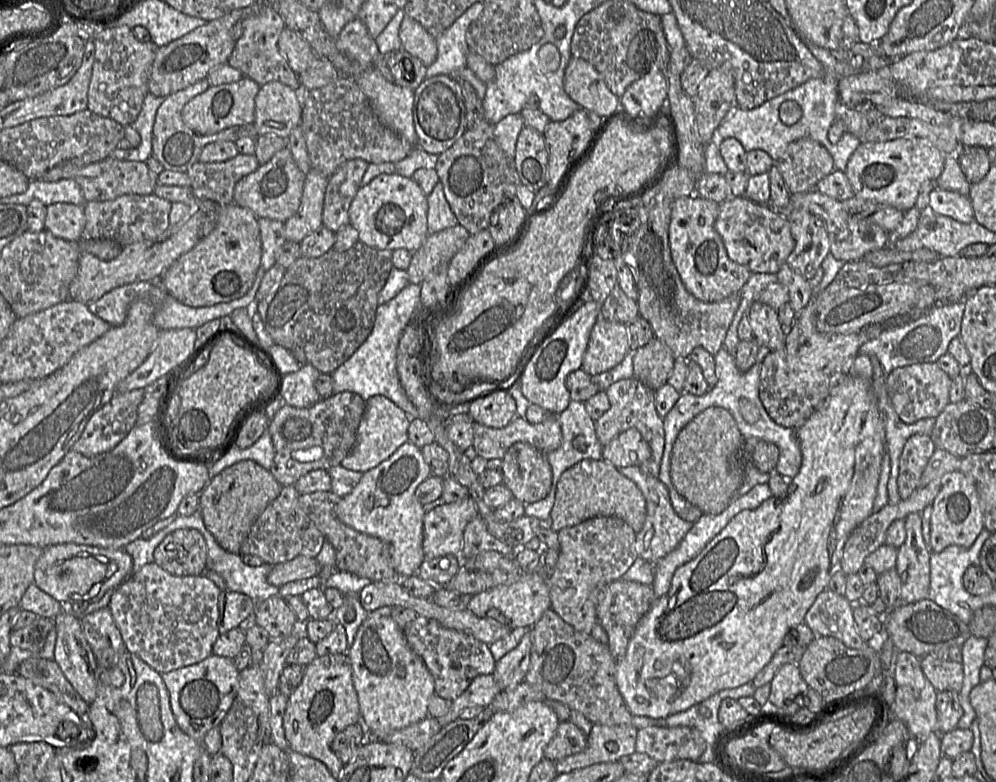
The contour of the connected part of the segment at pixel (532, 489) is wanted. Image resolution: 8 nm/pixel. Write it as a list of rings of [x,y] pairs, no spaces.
[[[517,442],[501,460],[502,484],[510,489],[514,499],[530,504],[549,494],[552,470],[547,454],[527,443]]]

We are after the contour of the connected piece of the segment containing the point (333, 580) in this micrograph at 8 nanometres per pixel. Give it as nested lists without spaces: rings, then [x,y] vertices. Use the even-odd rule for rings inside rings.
[[[336,571],[332,574],[325,584],[321,587],[336,588],[340,591],[343,596],[344,603],[334,611],[334,614],[338,614],[339,619],[344,619],[347,622],[351,622],[355,618],[354,610],[349,610],[346,614],[346,610],[349,609],[349,602],[352,598],[359,595],[361,590],[367,585],[371,584],[372,581],[368,578],[356,576],[354,574]]]

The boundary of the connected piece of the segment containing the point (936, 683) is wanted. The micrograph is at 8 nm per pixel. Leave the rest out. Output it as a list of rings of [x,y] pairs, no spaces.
[[[934,655],[925,656],[920,661],[923,673],[937,692],[960,692],[964,679],[961,663],[951,660],[942,661]]]

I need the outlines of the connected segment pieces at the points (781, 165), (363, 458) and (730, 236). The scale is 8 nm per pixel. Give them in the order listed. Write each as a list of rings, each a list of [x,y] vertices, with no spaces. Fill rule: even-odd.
[[[811,138],[790,143],[774,165],[791,194],[815,189],[822,178],[835,170],[831,154]]]
[[[375,395],[365,402],[365,411],[360,421],[356,442],[340,466],[365,473],[388,459],[402,444],[408,442],[408,427],[411,418],[388,398]]]
[[[728,197],[719,203],[719,214],[714,223],[715,230],[722,238],[728,257],[749,268],[752,273],[776,274],[786,263],[786,260],[795,247],[791,235],[790,222],[786,216],[767,204],[758,204],[743,197]]]

